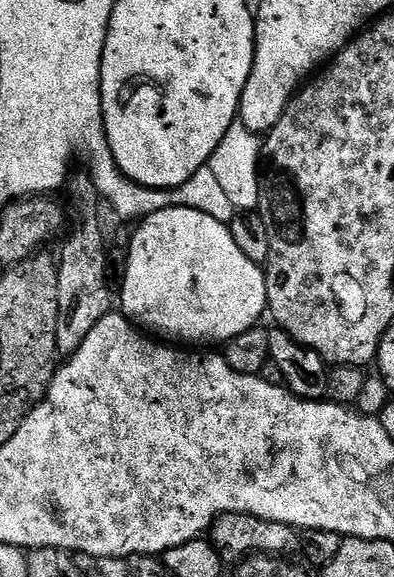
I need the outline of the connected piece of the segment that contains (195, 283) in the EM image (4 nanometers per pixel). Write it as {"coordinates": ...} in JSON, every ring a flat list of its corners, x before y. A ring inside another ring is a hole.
{"coordinates":[[176,205,173,209,156,211,151,217,143,217,135,229,138,230,135,231,130,245,128,244,126,254,126,278,120,290,120,296,122,296,120,309,139,330,145,331,163,342,173,343,178,347,214,347,217,346,214,345,217,341,219,343,231,341,236,335,255,328,261,322,258,320,261,319,262,313,264,317,267,312,266,274,263,266,252,263,252,259,248,259,248,255,244,255,244,251,240,251,240,247,236,247,236,239,232,239,229,225,212,219,212,215,204,215,204,211,196,211,195,209]]}

